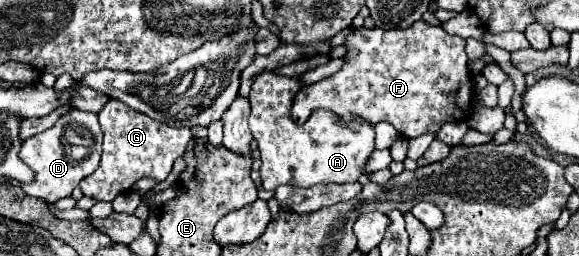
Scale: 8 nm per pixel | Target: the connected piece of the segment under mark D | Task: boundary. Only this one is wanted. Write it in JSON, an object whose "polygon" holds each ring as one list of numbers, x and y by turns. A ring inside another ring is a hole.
{"polygon":[[71,109,51,129,23,141,19,157,35,171,35,181,21,189,27,195,39,197,47,203,55,203,63,197,71,197,71,191,99,167,101,141,103,141,103,133,97,115]]}

